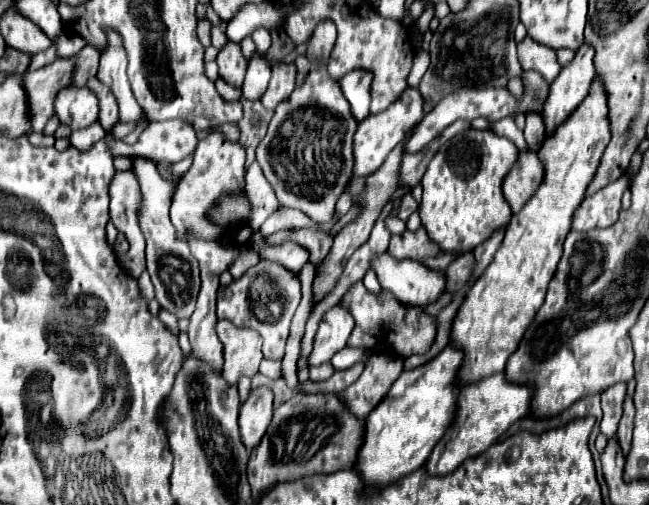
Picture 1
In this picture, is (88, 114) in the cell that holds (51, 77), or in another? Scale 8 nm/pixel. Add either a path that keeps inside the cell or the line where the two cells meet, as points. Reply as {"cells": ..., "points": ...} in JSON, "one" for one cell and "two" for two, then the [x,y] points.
{"cells":"two","points":[[55,115],[54,99],[57,97],[58,91],[60,89],[69,87],[71,84]]}

